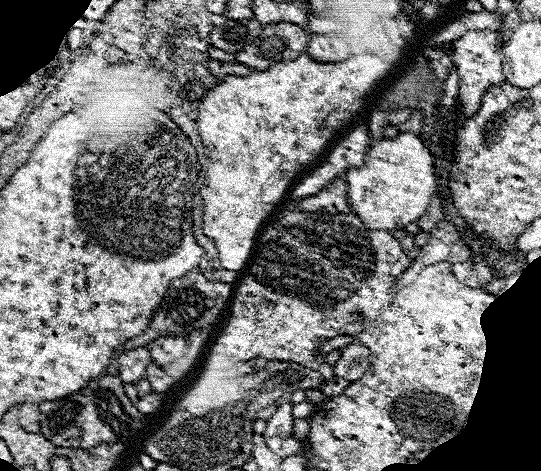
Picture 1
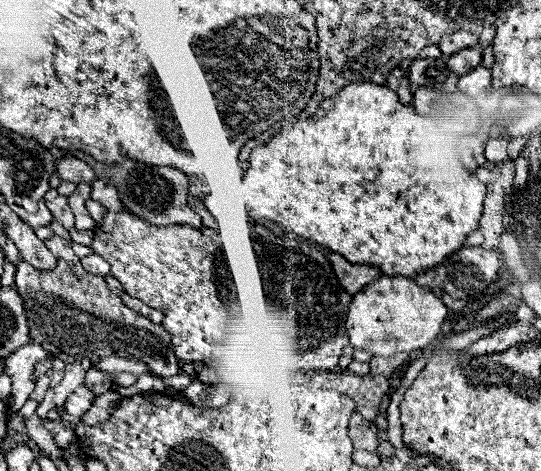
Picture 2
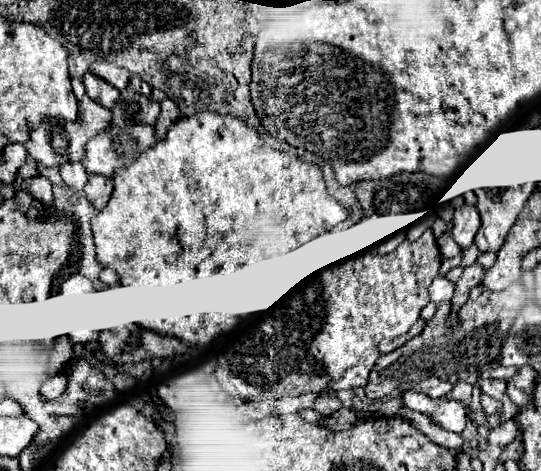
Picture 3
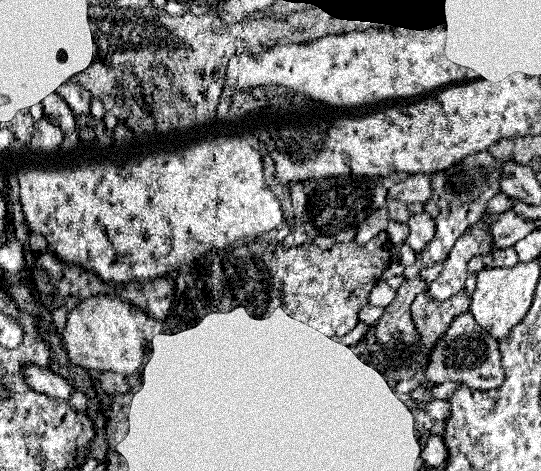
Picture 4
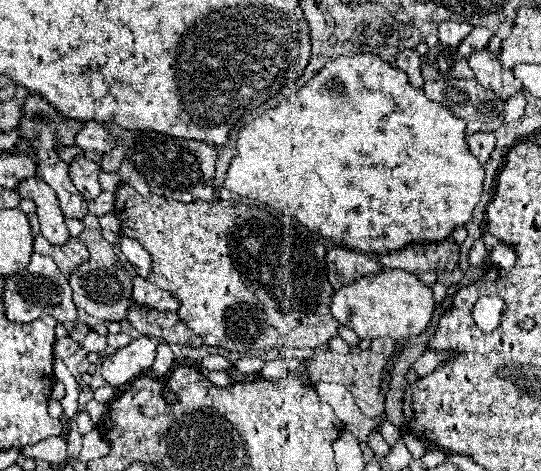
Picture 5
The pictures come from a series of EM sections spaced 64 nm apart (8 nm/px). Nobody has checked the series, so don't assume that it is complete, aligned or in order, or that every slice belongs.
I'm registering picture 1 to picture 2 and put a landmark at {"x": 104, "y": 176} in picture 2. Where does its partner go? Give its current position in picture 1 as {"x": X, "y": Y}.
{"x": 151, "y": 342}

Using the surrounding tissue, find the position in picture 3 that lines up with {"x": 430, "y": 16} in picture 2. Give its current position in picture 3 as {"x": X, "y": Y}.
{"x": 133, "y": 47}

